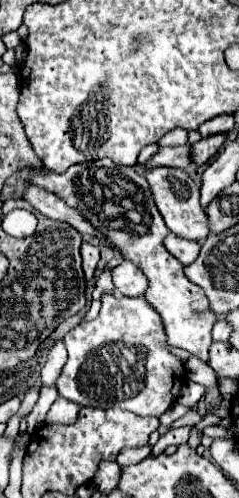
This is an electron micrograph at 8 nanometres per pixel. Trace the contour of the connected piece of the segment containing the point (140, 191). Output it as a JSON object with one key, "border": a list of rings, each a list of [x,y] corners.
{"border":[[[98,159],[72,165],[66,173],[28,169],[28,177],[28,183],[58,195],[68,207],[78,209],[78,213],[90,221],[92,227],[98,229],[104,239],[118,253],[122,253],[124,259],[132,261],[146,275],[148,289],[144,297],[160,313],[168,343],[172,347],[186,349],[200,359],[206,359],[208,347],[212,343],[210,329],[216,321],[216,313],[210,309],[204,291],[188,281],[180,261],[176,261],[176,257],[170,255],[164,247],[164,239],[170,231],[152,201],[150,187],[142,173],[128,165],[116,165],[110,159]]]}

